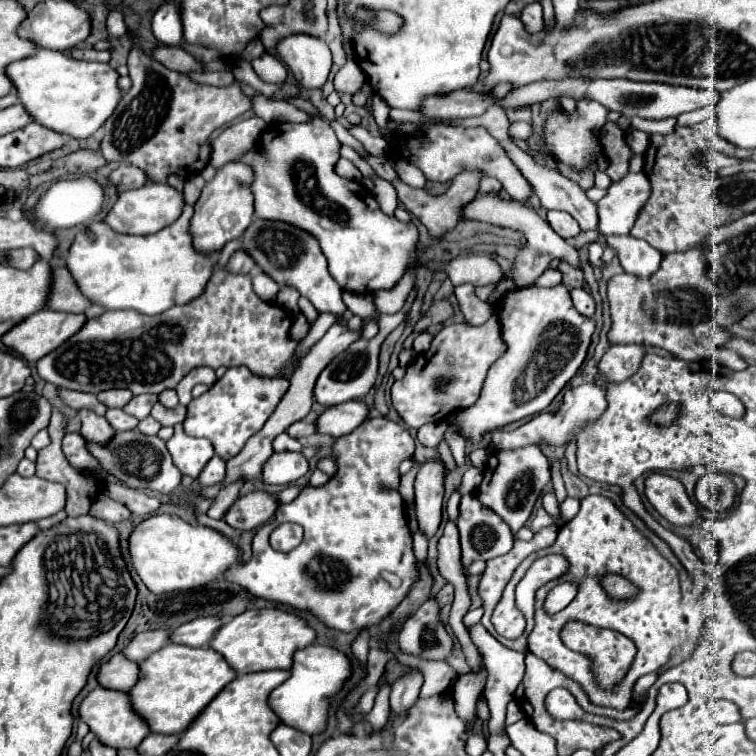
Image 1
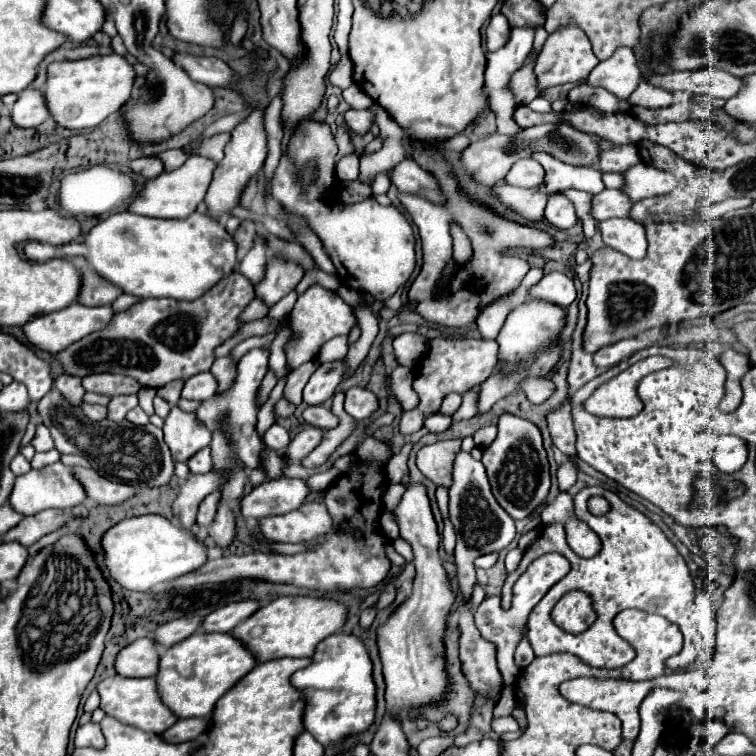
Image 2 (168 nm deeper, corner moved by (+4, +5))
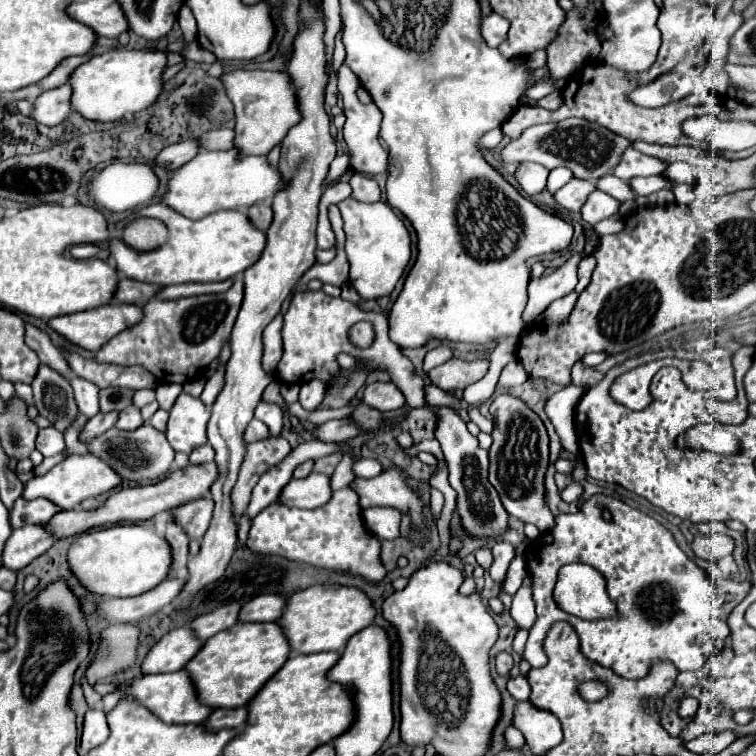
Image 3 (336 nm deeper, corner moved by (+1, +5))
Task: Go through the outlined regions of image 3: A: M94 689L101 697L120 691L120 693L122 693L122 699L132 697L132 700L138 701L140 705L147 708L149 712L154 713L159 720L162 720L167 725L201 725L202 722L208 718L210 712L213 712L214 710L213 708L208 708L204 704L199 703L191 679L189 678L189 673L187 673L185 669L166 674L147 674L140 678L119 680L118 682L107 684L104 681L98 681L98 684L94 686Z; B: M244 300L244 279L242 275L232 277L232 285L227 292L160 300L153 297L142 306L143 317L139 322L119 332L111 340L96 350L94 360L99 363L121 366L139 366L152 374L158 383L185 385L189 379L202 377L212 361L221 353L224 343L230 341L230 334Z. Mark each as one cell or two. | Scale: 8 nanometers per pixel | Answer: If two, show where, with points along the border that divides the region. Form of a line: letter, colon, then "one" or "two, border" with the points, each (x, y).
A: one
B: one

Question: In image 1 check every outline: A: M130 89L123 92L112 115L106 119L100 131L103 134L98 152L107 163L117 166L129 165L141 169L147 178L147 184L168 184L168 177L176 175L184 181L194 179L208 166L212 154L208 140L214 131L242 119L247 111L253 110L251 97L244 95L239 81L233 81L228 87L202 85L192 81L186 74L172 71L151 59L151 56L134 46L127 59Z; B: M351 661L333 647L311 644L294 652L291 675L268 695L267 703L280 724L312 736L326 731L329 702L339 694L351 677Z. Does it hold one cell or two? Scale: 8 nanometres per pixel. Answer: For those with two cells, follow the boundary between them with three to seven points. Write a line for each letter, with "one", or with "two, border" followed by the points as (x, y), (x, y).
A: one
B: one

